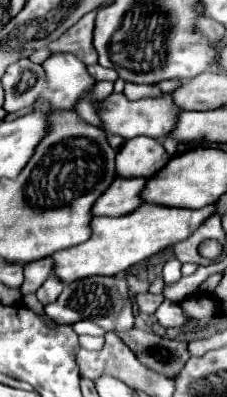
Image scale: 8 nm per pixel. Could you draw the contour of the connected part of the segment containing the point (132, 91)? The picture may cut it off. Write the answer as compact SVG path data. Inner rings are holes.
M125 83L125 95L129 99L141 99L141 97L159 97L161 89L157 85L137 85L137 83Z

